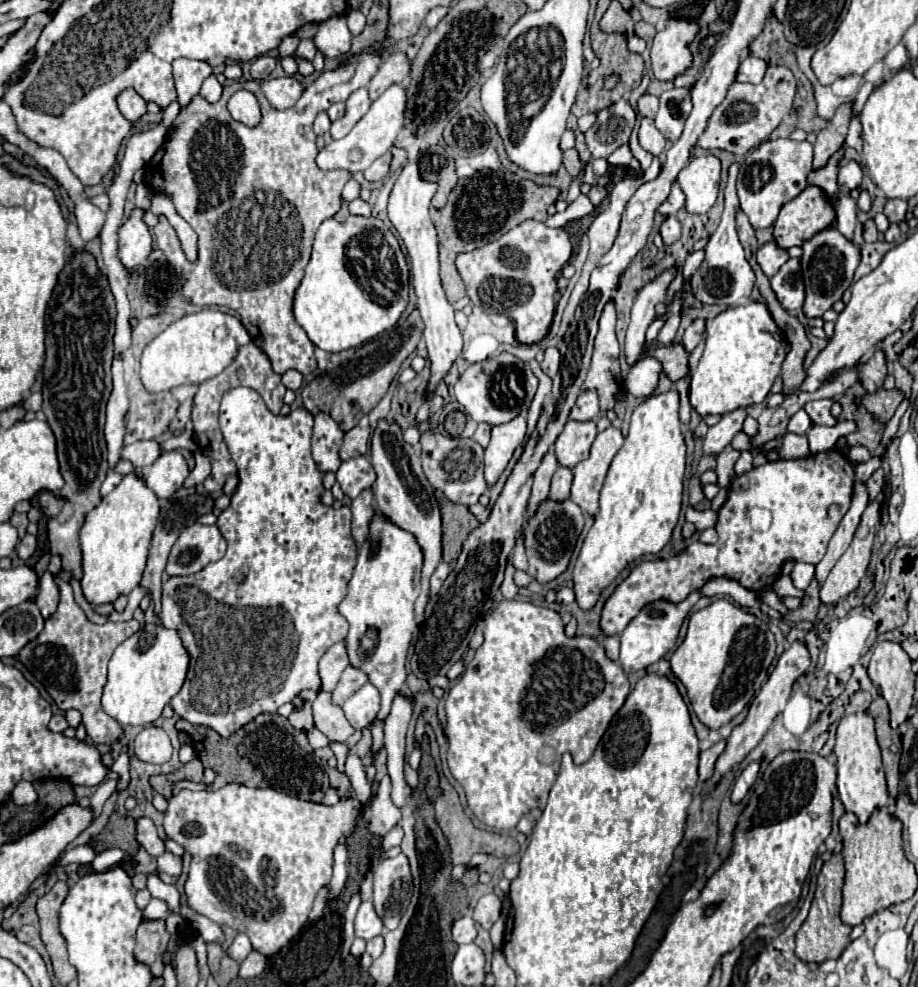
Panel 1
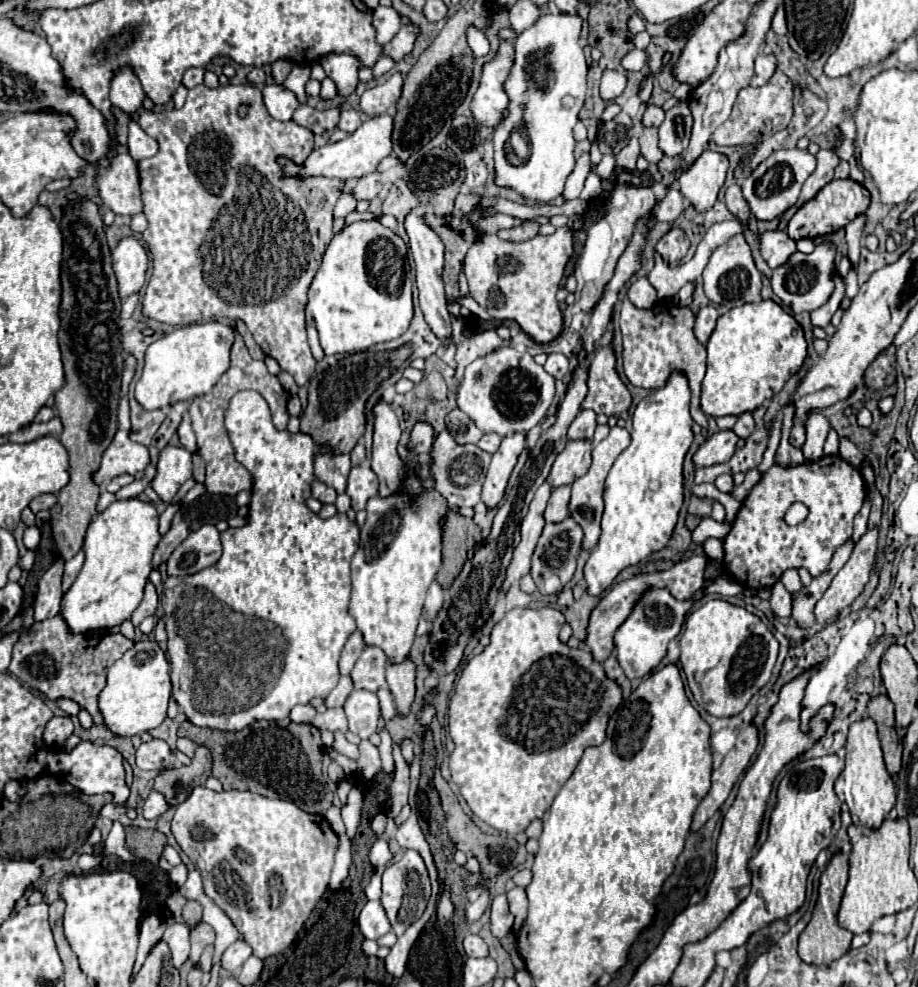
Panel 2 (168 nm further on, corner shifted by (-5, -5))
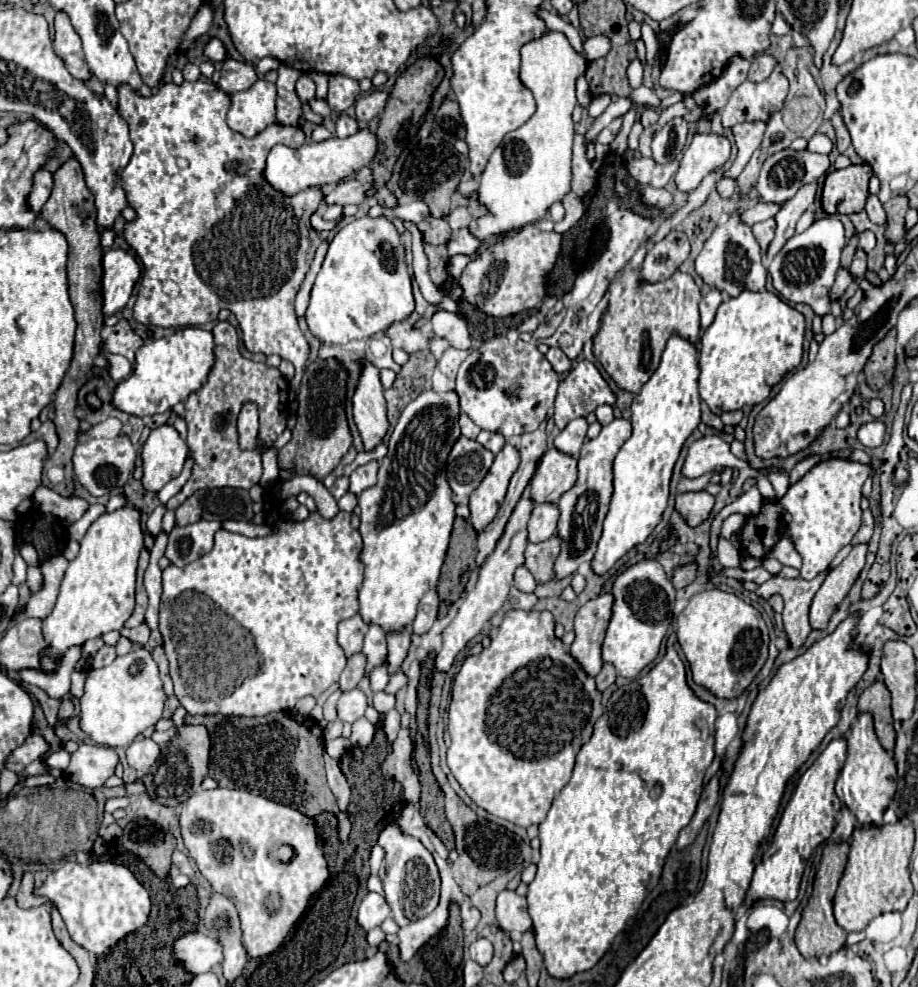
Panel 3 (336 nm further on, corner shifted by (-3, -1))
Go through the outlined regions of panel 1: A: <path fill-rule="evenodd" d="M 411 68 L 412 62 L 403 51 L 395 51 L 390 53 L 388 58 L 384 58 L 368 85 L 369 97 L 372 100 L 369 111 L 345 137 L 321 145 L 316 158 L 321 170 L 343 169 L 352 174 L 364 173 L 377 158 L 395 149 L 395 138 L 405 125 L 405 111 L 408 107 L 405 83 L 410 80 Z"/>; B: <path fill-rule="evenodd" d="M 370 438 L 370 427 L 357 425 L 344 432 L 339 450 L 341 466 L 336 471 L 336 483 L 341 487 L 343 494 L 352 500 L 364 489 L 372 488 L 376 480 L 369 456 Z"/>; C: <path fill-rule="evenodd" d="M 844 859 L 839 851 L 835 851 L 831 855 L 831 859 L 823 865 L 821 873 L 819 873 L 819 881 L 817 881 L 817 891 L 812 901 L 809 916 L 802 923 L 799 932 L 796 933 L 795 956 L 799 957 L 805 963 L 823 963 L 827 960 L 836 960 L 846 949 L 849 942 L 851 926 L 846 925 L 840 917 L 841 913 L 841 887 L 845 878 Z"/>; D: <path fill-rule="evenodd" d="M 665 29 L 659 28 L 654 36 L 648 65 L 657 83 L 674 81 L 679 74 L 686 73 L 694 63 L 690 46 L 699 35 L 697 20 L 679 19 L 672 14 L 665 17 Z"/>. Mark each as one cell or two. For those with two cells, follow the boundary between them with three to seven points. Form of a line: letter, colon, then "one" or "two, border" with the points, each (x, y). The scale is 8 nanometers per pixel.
A: two, border (404, 84), (395, 82), (372, 100)
B: two, border (368, 455), (358, 454), (341, 462)
C: one
D: one

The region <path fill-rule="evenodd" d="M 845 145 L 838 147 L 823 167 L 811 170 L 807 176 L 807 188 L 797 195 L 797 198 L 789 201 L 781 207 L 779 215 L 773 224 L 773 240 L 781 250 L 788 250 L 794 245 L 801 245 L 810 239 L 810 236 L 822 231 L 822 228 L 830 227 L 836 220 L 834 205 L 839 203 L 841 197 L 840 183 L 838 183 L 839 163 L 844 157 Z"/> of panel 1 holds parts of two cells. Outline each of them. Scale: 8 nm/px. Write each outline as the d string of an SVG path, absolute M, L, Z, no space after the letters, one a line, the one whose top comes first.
M845 145L838 147L833 155L830 155L829 160L823 167L811 170L807 176L808 186L818 187L822 191L828 201L834 206L839 203L841 197L840 183L838 183L838 173L840 170L839 163L844 157Z
M807 186L797 198L781 207L773 224L772 242L781 250L800 246L822 228L832 226L836 220L835 211L818 187Z

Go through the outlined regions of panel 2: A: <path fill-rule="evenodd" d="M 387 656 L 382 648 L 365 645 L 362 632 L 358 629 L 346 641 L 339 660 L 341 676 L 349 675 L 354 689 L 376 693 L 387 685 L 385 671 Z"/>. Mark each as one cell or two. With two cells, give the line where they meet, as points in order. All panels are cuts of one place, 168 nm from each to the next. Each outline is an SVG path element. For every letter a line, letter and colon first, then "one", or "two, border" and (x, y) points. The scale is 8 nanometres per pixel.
A: two, border (364, 644), (356, 660), (349, 675)

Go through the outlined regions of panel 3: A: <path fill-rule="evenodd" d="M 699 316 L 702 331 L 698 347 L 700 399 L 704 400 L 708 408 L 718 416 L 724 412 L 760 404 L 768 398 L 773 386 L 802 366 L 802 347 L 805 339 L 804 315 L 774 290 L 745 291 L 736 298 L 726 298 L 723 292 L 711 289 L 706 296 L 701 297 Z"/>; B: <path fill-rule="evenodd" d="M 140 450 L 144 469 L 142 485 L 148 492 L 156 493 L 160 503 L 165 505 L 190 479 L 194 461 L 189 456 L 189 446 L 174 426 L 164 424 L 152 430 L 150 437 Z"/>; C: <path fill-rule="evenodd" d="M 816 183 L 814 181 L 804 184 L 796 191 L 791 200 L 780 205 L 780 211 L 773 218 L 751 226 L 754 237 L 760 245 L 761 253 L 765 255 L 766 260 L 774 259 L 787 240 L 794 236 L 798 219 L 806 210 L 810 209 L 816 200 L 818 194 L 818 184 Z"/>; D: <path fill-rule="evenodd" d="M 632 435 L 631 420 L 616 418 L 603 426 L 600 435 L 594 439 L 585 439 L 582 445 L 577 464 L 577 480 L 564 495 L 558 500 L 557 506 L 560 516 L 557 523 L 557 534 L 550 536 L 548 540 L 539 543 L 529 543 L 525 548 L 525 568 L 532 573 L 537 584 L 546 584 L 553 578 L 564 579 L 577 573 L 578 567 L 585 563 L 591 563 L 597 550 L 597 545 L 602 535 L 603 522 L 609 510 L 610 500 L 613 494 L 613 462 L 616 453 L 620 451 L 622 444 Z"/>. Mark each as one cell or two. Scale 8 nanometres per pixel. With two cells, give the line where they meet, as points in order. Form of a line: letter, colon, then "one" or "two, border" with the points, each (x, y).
A: two, border (725, 297), (719, 304), (713, 320), (702, 332)
B: two, border (188, 455), (179, 474), (170, 479), (156, 493)
C: two, border (773, 218), (775, 221), (774, 237), (769, 243), (765, 255)
D: two, border (557, 532), (562, 540), (553, 566), (555, 577)

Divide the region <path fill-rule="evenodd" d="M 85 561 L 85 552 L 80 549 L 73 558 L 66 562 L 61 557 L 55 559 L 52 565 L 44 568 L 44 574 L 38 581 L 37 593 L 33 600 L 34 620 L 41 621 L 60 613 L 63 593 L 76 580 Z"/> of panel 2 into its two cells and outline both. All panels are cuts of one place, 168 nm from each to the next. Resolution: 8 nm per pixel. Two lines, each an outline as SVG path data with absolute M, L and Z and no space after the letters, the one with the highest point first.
M80 549L79 552L75 554L75 556L73 556L73 558L70 558L70 560L67 560L65 562L62 581L63 593L67 592L67 588L70 588L70 585L72 585L74 583L74 580L76 580L76 576L78 576L78 573L80 573L84 561L85 552L83 552L83 549Z
M61 557L55 559L52 565L44 568L44 574L38 581L37 593L33 600L34 620L41 621L60 613L60 604L63 596L62 581L65 561Z

